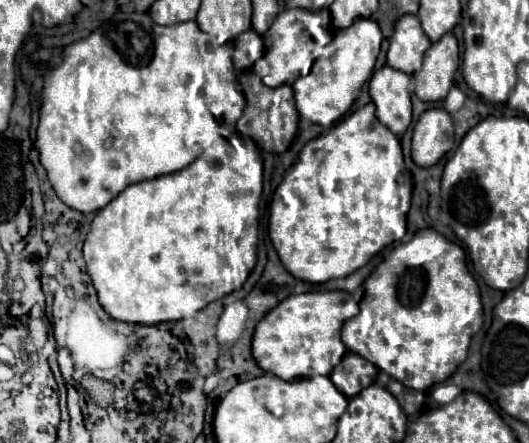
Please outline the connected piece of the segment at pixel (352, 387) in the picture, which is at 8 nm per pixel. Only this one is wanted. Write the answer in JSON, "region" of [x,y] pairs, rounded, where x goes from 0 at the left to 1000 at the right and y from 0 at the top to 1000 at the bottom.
{"region":[[[650,799],[647,817],[624,844],[631,871],[658,898],[673,894],[681,880],[699,871],[715,844],[715,831],[703,826],[696,813],[681,808],[677,799]]]}

